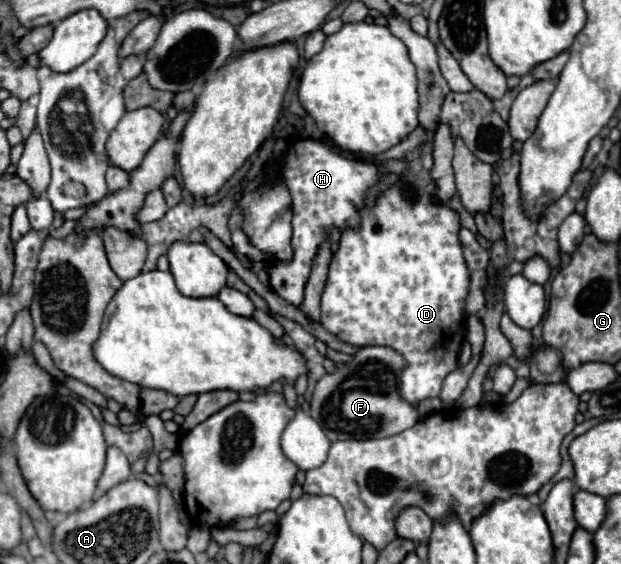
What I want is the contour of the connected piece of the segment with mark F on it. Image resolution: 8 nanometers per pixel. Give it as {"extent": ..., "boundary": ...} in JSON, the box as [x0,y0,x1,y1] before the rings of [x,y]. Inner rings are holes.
{"extent":[310,346,420,442],"boundary":[[[382,346],[360,348],[348,366],[320,378],[312,396],[310,416],[320,424],[330,442],[386,438],[398,434],[420,420],[418,406],[408,404],[408,400],[400,396],[402,370],[404,358],[396,350]]]}

